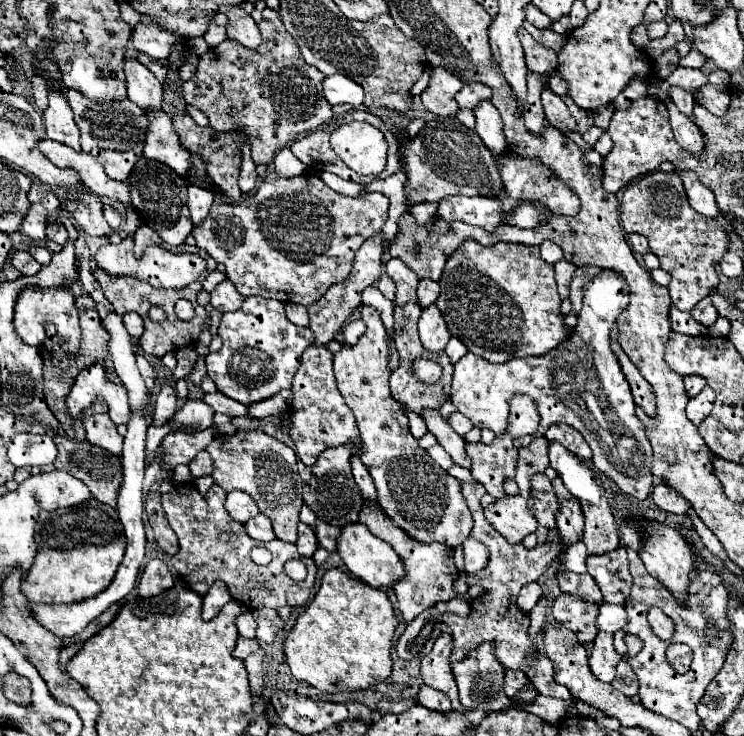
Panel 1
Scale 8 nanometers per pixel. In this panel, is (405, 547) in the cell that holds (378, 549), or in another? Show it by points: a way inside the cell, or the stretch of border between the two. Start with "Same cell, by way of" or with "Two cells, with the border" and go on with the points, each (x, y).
Two cells, with the border (359, 523), (365, 524), (370, 532), (373, 532), (378, 538), (390, 544), (404, 563), (407, 572), (406, 579), (396, 582), (393, 588)

